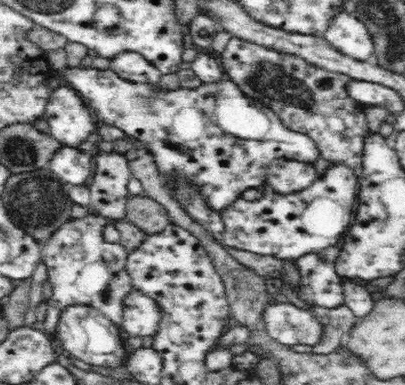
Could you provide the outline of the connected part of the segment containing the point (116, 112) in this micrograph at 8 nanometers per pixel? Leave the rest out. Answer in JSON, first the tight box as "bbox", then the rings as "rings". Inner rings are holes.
{"bbox":[59,67,320,213],"rings":[[[68,67],[68,69],[59,74],[64,78],[66,84],[69,84],[70,87],[82,94],[81,97],[95,109],[99,124],[120,129],[128,135],[128,137],[132,137],[132,139],[136,139],[136,141],[140,141],[140,143],[144,145],[142,153],[150,153],[152,160],[154,160],[154,164],[156,164],[156,171],[158,172],[158,175],[160,175],[160,178],[162,178],[164,188],[168,190],[168,193],[170,193],[172,198],[176,199],[179,205],[181,205],[181,200],[178,200],[180,196],[183,196],[184,194],[188,194],[188,196],[194,194],[194,196],[198,196],[208,208],[222,213],[225,209],[228,209],[238,197],[242,196],[242,193],[244,193],[246,189],[262,188],[262,181],[266,180],[267,169],[273,159],[284,158],[313,163],[320,157],[315,141],[310,136],[298,133],[289,127],[286,127],[285,122],[281,120],[281,117],[272,108],[269,108],[261,101],[248,97],[248,94],[244,93],[244,91],[240,89],[240,86],[238,86],[238,84],[231,78],[226,77],[226,75],[219,81],[203,83],[203,85],[196,88],[188,89],[180,87],[179,89],[170,90],[164,89],[160,83],[148,84],[128,81],[125,78],[120,77],[120,75],[112,69],[100,70],[95,69],[94,67],[89,69]]]}

